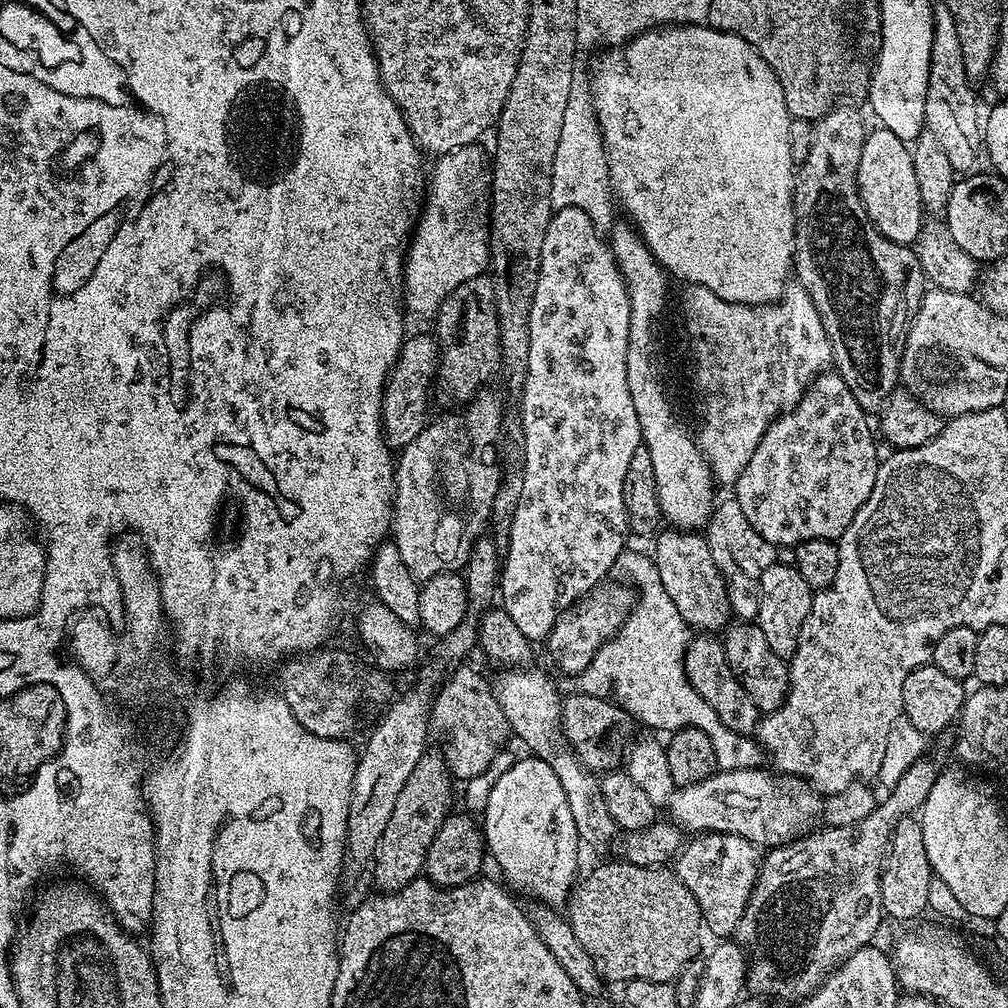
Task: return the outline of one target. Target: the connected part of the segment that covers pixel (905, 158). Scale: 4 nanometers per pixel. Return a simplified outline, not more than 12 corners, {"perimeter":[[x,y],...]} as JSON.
{"perimeter":[[873,127],[856,181],[879,232],[915,245],[926,213],[912,153]]}

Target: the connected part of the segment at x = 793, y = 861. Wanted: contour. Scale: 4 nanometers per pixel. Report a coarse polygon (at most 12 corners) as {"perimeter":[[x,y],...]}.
{"perimeter":[[914,762],[864,820],[763,853],[734,933],[753,997],[799,1002],[875,941]]}

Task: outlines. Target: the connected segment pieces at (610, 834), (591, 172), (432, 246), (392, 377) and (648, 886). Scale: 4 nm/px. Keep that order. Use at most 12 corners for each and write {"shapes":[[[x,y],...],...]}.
{"shapes":[[[533,666],[501,671],[508,727],[558,777],[581,841],[618,836],[600,776],[560,725],[561,693]],[[573,83],[554,154],[553,209],[611,233],[614,193],[591,91]],[[490,156],[439,157],[404,262],[407,311],[431,317],[485,275]],[[409,335],[384,381],[388,447],[422,434],[440,367],[431,335]],[[600,864],[566,919],[605,981],[672,982],[700,953],[668,866]]]}

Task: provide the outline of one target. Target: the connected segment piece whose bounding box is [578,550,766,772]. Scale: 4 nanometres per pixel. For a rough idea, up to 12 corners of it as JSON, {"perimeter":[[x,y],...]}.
{"perimeter":[[651,555],[614,572],[639,600],[580,672],[579,691],[671,734],[702,730],[719,771],[761,767],[759,743],[690,686],[690,629]]}

